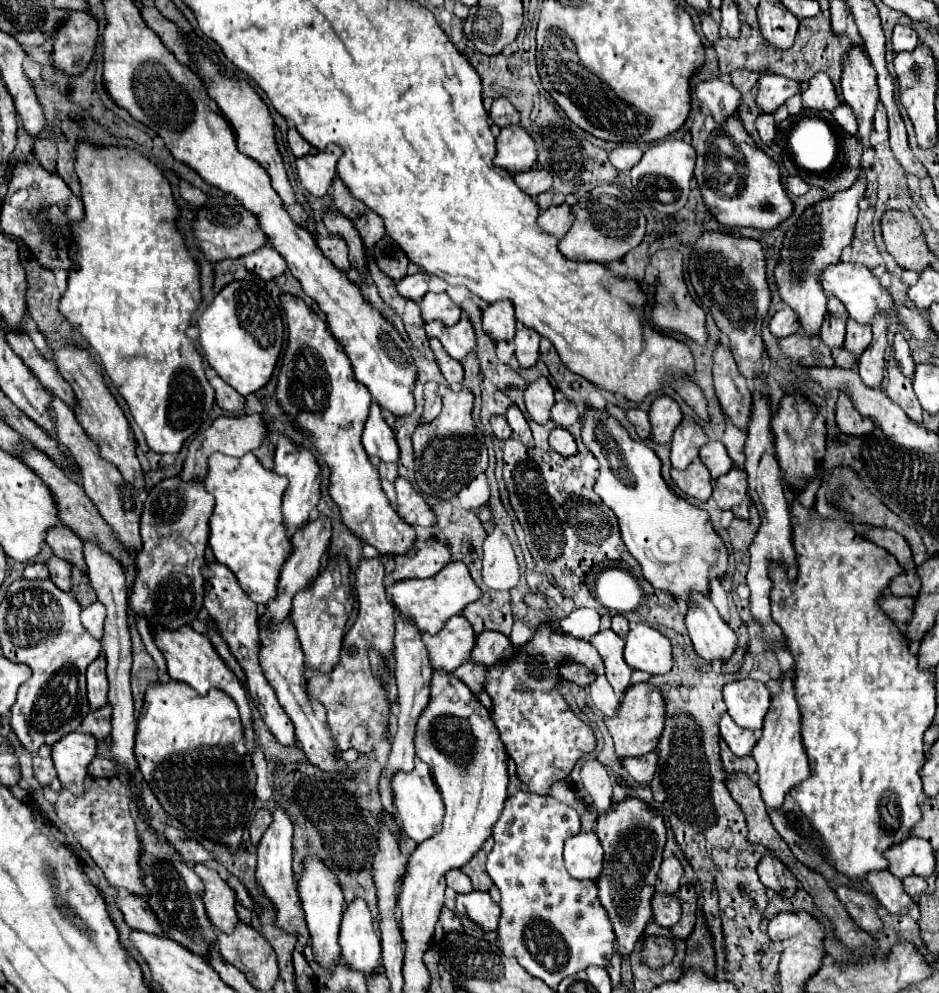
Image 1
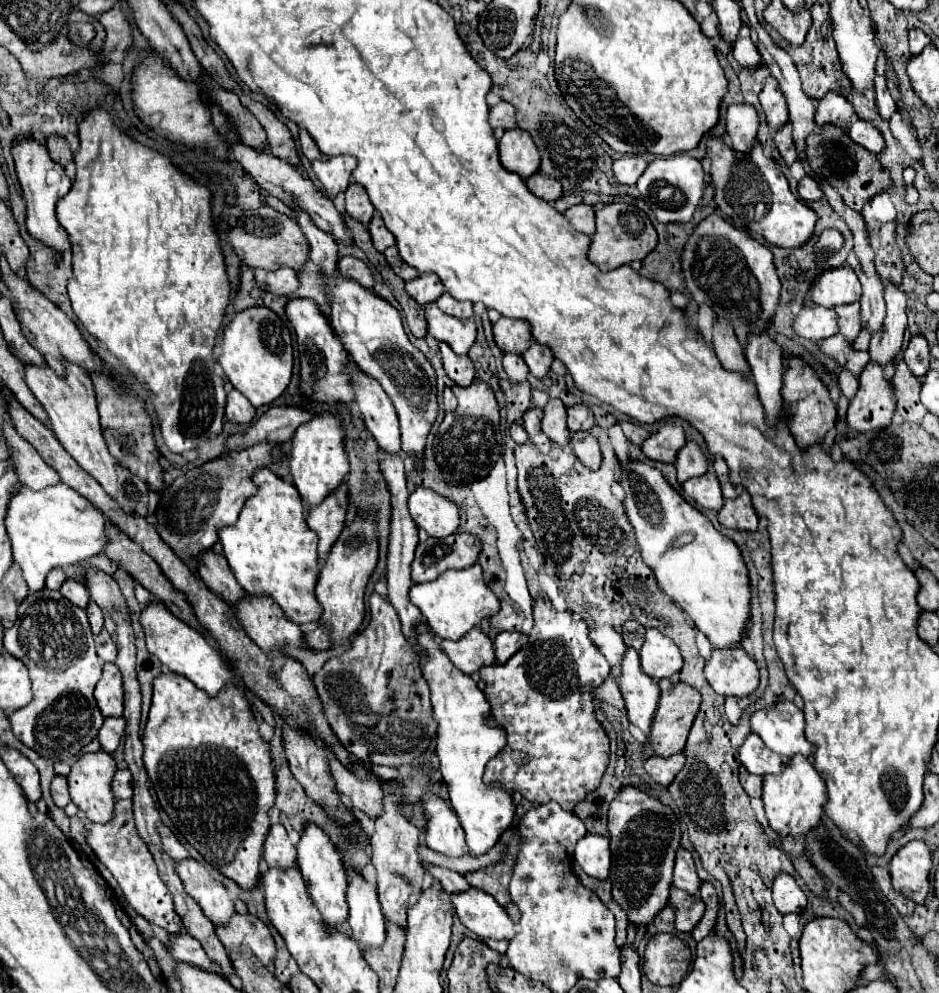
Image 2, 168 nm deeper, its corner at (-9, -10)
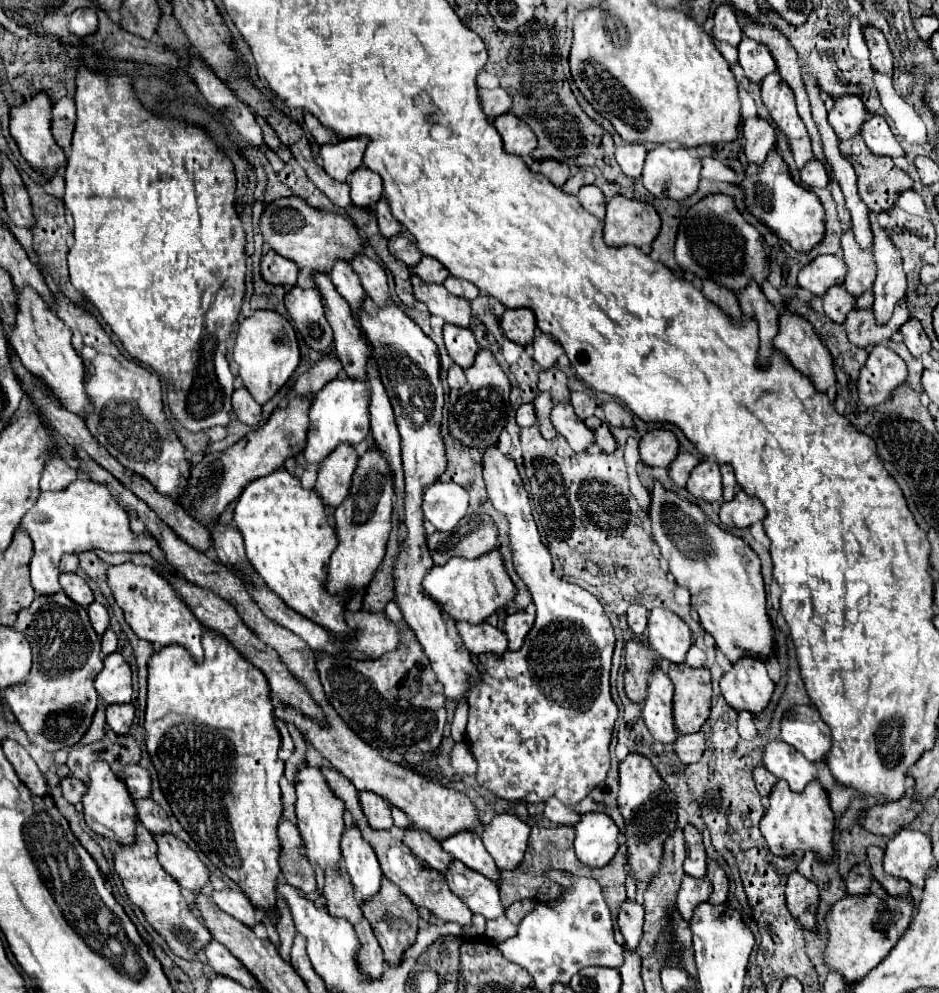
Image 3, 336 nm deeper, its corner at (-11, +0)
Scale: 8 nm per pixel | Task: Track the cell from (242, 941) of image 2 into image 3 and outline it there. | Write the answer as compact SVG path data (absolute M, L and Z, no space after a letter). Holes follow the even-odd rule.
M231 888L215 890L211 898L219 906L219 910L227 912L229 916L233 916L235 920L243 922L245 926L251 928L253 924L257 924L257 910L255 910L255 906L249 902L249 898L243 892L231 890Z

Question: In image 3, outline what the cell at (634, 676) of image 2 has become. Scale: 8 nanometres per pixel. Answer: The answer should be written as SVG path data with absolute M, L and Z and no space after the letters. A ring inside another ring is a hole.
M659 668L651 672L651 680L647 686L647 698L643 702L643 720L651 732L651 736L659 742L671 744L677 738L673 726L673 684L667 674Z

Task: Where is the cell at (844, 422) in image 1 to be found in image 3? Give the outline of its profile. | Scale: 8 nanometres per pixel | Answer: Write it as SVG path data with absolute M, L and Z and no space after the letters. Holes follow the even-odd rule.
M885 344L873 346L867 364L861 368L857 380L859 400L865 406L877 406L891 400L893 392L905 384L907 366Z

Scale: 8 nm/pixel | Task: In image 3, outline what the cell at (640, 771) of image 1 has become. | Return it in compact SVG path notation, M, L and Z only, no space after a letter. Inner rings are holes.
M695 732L691 736L689 734L687 736L679 734L673 742L673 750L683 764L693 764L701 758L701 754L705 750L705 738L703 738L701 732Z

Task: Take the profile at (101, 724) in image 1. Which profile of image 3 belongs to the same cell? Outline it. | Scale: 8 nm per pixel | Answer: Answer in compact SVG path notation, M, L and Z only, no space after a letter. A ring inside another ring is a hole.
M111 704L107 706L105 716L107 716L107 726L123 736L131 728L131 722L135 718L135 708L133 704Z

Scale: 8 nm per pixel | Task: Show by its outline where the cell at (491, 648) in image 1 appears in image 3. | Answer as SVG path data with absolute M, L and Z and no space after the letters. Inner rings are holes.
M515 612L511 616L507 616L505 620L505 634L509 640L509 650L519 650L523 644L523 638L527 636L527 632L533 626L535 616L527 614L527 612Z

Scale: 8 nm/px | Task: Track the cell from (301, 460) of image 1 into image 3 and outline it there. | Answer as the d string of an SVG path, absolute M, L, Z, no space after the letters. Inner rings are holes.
M331 380L313 400L309 408L309 432L307 432L307 446L303 450L305 462L315 464L317 468L321 462L339 446L351 444L357 446L369 436L369 390L365 384L355 380Z

